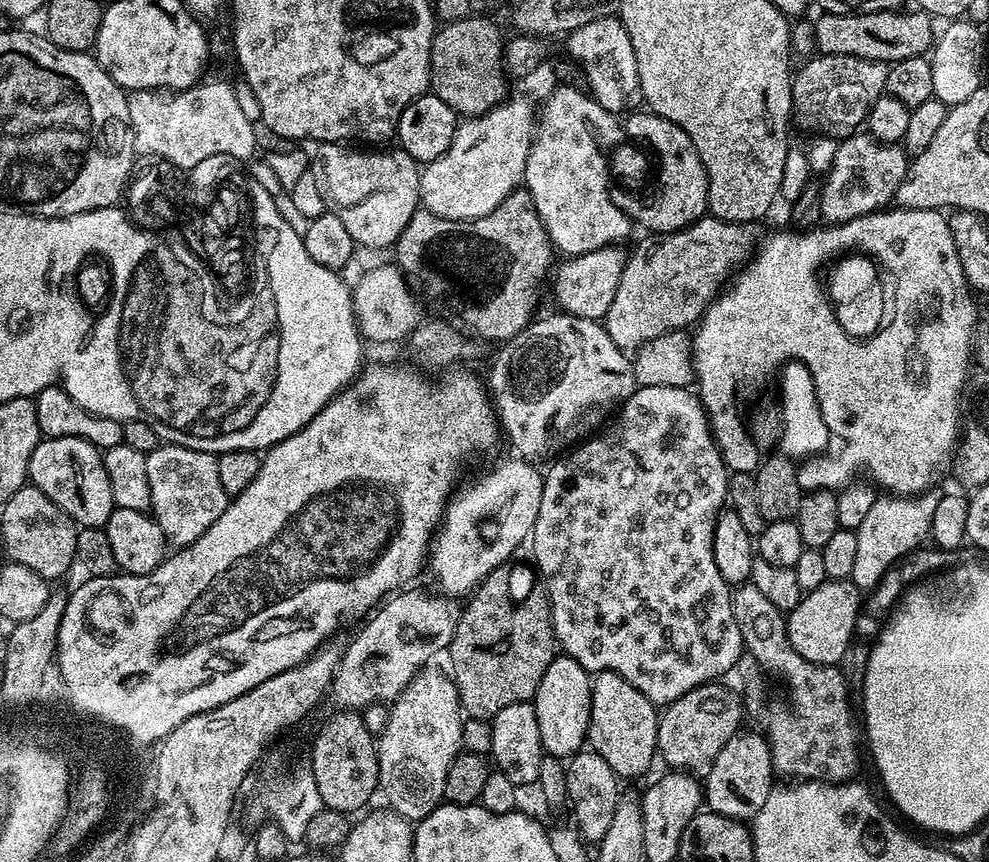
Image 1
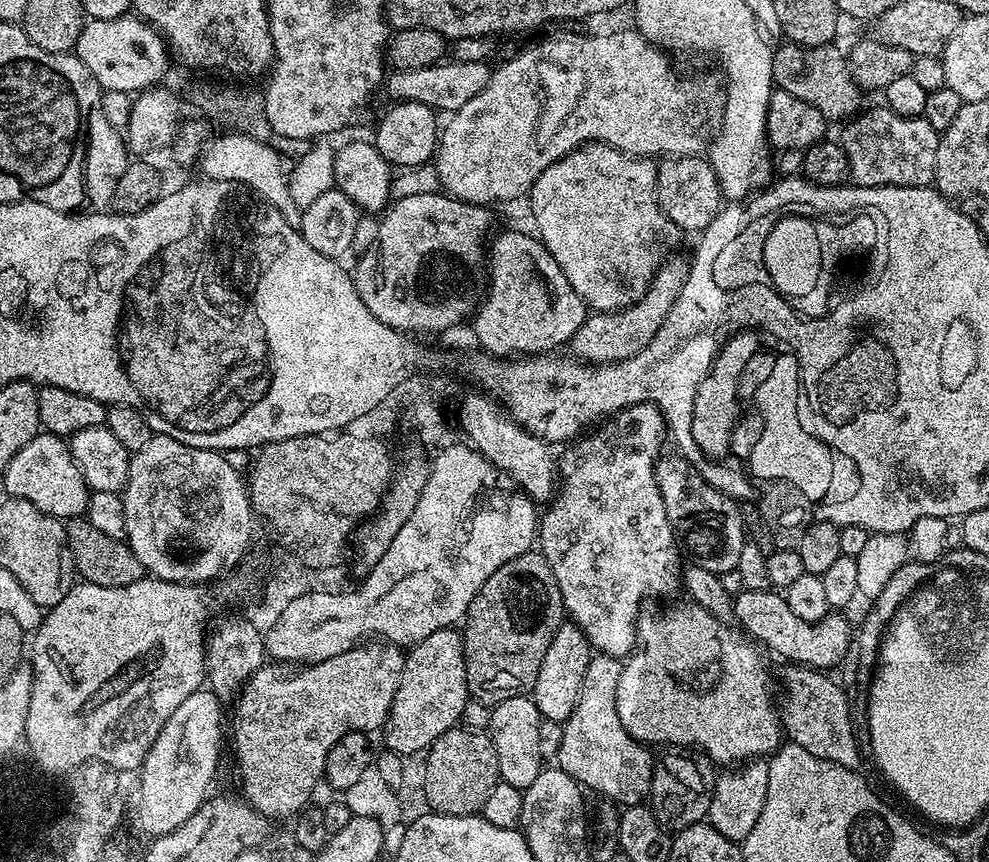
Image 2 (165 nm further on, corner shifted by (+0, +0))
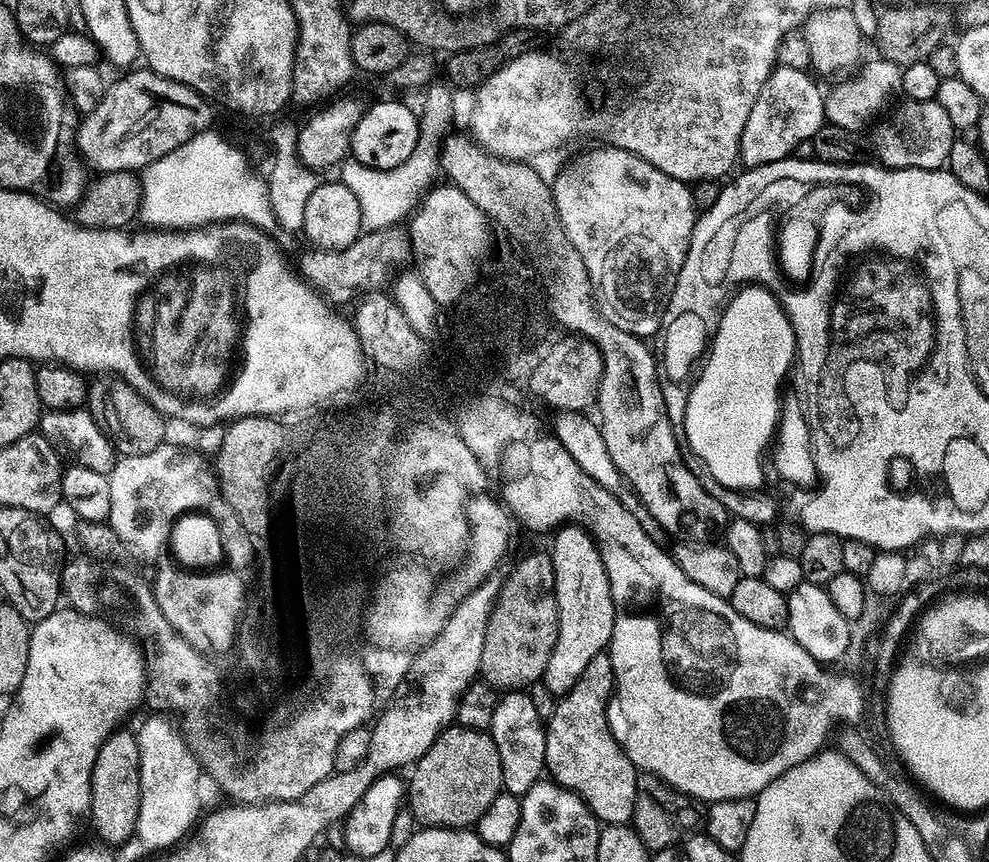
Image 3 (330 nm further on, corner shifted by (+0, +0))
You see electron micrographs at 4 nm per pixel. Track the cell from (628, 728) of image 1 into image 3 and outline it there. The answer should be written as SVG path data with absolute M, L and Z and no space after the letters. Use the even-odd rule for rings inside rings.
M607 651L590 658L590 666L582 670L582 678L557 699L553 716L546 720L544 766L555 783L584 799L597 820L604 824L628 824L636 805L638 769L626 758L610 730L608 703L615 683Z

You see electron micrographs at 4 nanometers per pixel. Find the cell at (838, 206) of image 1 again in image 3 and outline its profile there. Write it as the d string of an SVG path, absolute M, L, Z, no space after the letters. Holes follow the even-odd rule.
M909 100L887 120L876 132L876 150L880 153L879 161L888 168L938 169L943 167L949 158L950 147L956 139L956 129L946 113L946 109L934 100Z

